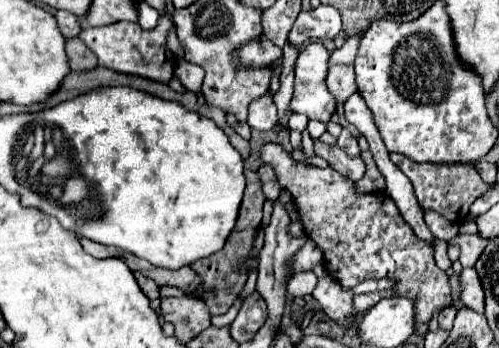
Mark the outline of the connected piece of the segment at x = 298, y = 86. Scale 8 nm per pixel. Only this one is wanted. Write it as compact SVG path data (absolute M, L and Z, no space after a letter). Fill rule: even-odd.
M321 42L307 44L295 66L293 112L301 112L311 120L327 124L335 112L335 96L329 94L325 76L329 70L329 50Z

